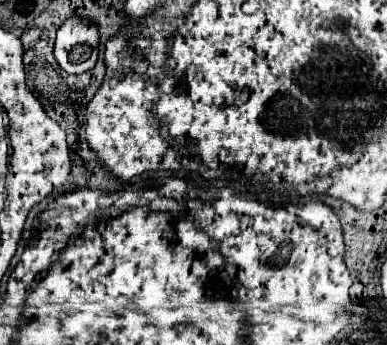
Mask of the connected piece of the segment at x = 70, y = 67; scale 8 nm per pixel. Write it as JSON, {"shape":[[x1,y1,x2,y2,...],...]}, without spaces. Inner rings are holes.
{"shape":[[78,16,68,18,56,34,56,62,68,74,82,74,90,70,98,58,98,40,98,30,90,28,88,20]]}

